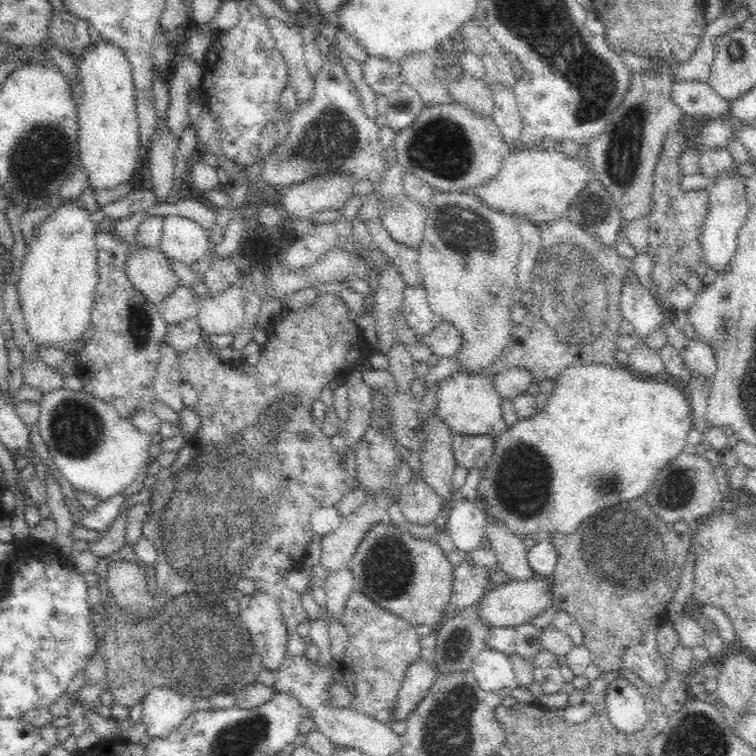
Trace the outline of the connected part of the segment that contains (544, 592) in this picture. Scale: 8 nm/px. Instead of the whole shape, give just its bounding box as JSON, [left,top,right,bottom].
[476,577,553,630]

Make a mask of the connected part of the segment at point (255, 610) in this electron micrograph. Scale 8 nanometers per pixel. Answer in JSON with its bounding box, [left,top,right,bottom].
[238,591,308,676]

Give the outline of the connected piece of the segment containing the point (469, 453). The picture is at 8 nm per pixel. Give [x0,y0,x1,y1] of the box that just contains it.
[453,436,495,470]

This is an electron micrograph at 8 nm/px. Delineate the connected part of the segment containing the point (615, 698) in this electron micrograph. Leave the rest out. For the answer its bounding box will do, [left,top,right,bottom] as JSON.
[606,677,648,734]

